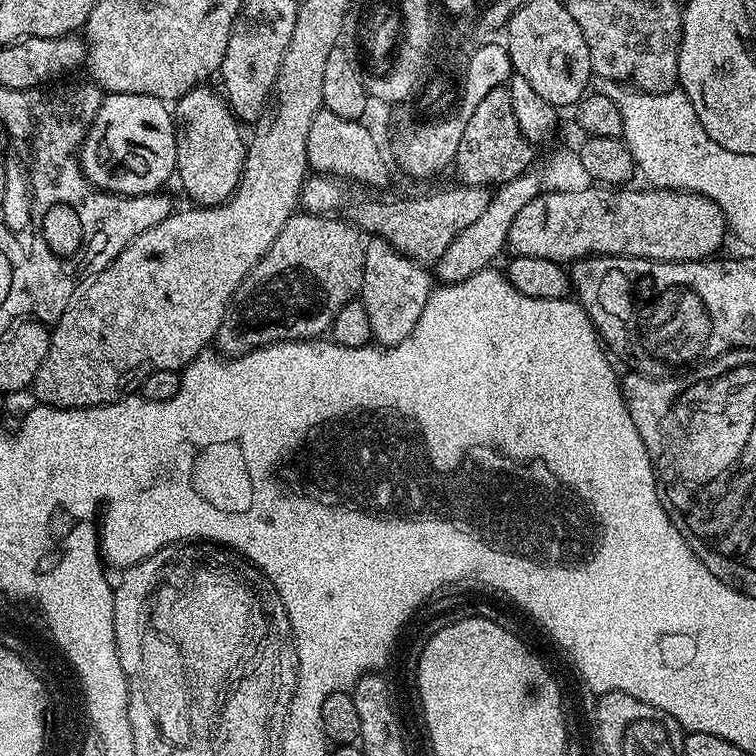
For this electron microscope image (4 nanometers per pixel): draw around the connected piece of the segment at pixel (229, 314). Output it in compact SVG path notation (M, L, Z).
M292 215L267 254L240 283L216 331L215 347L225 357L241 356L283 340L323 337L338 310L359 297L365 241L347 219L328 219L332 218Z

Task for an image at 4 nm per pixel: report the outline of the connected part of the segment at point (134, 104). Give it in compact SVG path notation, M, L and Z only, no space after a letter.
M113 92L105 95L94 122L84 135L84 143L80 149L80 165L84 177L95 188L115 192L117 196L146 196L149 192L159 192L168 179L173 179L176 171L177 131L173 113L165 101L146 94Z

